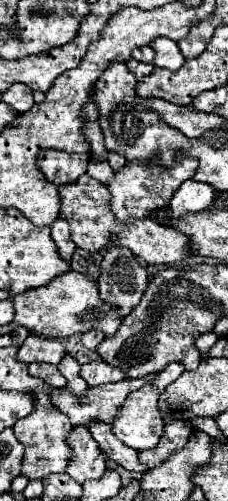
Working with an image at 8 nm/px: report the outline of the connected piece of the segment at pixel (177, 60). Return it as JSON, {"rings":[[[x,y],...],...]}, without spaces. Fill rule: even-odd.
{"rings":[[[159,37],[159,39],[155,39],[151,43],[151,47],[157,51],[157,55],[155,55],[155,67],[163,67],[163,69],[169,69],[169,71],[181,69],[185,59],[179,53],[179,47],[177,47],[175,41]]]}

